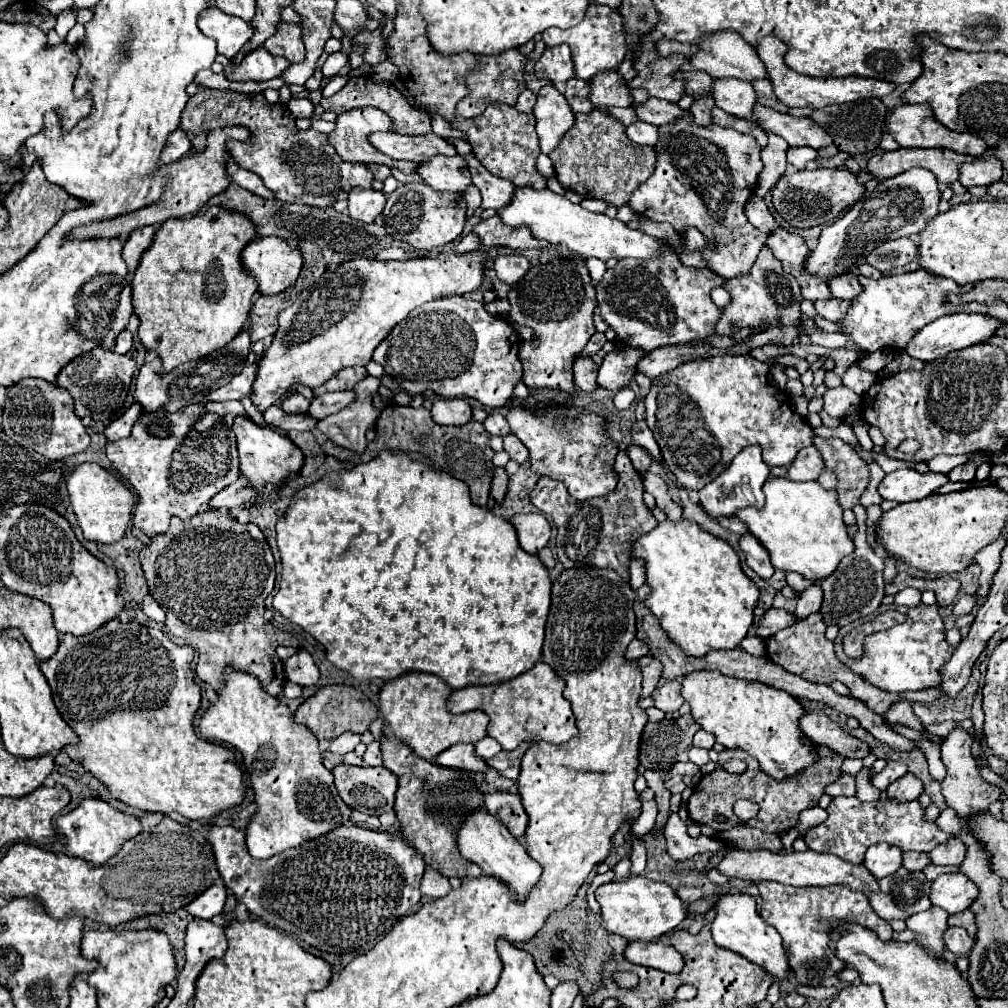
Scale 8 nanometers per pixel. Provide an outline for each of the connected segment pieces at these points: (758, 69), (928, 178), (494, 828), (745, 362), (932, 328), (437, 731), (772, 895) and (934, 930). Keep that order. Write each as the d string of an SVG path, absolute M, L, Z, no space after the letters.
M718 31L718 35L710 35L708 39L700 39L698 41L698 53L688 57L686 63L680 65L680 71L692 71L692 69L706 71L714 79L736 77L736 79L744 79L744 81L754 81L754 79L766 77L764 65L762 65L760 57L758 57L756 49L750 43L746 43L740 35L732 33L732 31Z
M910 169L898 177L880 181L878 187L854 203L844 217L822 229L818 245L812 249L806 261L806 271L826 281L854 271L854 265L858 267L858 263L866 259L866 255L882 241L916 235L922 227L926 227L926 221L938 215L938 203L940 189L936 175L926 169Z
M480 807L478 811L472 811L462 821L456 835L456 843L464 859L470 859L472 863L476 863L482 869L482 873L502 879L518 895L520 901L526 899L526 895L530 893L530 889L534 887L534 883L538 883L542 875L542 867L526 853L524 845L518 843L518 839L510 835L506 825L498 821L498 817L490 815L484 807Z
M718 355L682 363L676 367L676 371L678 369L682 369L684 377L678 375L674 381L662 379L660 383L652 385L644 403L646 423L660 445L664 465L676 475L676 483L680 487L694 491L702 489L706 483L714 481L746 445L762 445L764 461L768 465L790 465L800 449L812 445L812 427L792 409L792 403L782 389L778 389L774 383L768 385L766 363L760 363L750 355Z
M952 313L942 319L936 319L934 323L928 323L920 333L914 335L914 339L908 343L906 353L914 359L920 361L932 361L936 357L944 357L950 351L958 351L976 343L984 343L990 337L996 335L996 329L1002 327L1002 321L990 315L980 315L980 313Z
M406 673L382 685L380 713L402 743L406 743L418 757L432 761L456 743L476 743L486 737L488 715L482 711L452 715L446 707L446 699L450 693L450 685L430 673Z
M766 881L766 883L758 883L758 891L762 897L760 917L780 933L790 971L794 973L800 985L818 987L820 981L838 975L846 967L846 963L842 963L830 949L830 933L838 925L842 923L856 923L862 927L866 925L870 931L874 929L878 937L882 937L882 941L892 939L894 931L890 923L880 919L872 911L868 897L864 897L860 891L852 891L848 885L792 887L792 885Z
M930 907L924 913L916 913L910 919L906 919L906 925L910 931L916 933L916 943L922 945L922 949L926 949L928 953L932 953L932 957L942 959L944 953L944 943L942 943L942 933L948 929L948 913L938 909L938 907Z

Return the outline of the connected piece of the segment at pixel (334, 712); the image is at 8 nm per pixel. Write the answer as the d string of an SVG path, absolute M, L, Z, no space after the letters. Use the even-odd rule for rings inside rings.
M328 685L318 689L310 699L306 699L298 711L294 713L294 721L308 727L318 739L336 739L338 735L352 731L352 733L364 733L368 731L370 723L378 717L376 705L360 691L354 687L346 687L346 685Z

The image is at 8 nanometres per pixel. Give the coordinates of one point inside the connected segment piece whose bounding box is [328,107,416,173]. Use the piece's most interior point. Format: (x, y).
(350, 138)

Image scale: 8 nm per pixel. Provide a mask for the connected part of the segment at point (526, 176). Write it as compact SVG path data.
M490 103L486 111L480 117L466 119L462 115L454 115L450 121L452 129L458 129L464 133L466 141L472 145L474 155L482 161L482 165L496 177L508 179L518 187L538 187L544 189L546 181L542 175L536 171L534 163L536 157L540 155L540 145L538 145L538 135L534 131L534 115L522 115L516 111L512 105L502 105L502 103Z

